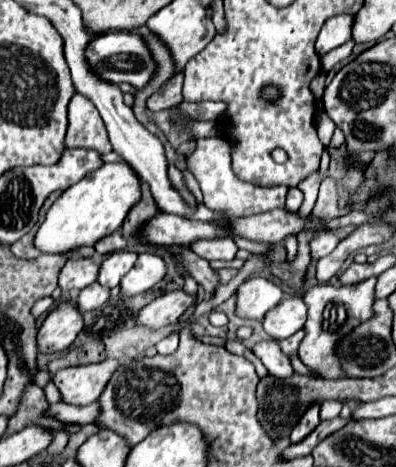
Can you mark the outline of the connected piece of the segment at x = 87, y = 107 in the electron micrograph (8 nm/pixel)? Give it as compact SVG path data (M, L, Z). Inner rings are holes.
M75 94L69 104L69 128L65 138L67 148L91 148L99 154L111 152L105 124L91 100Z

